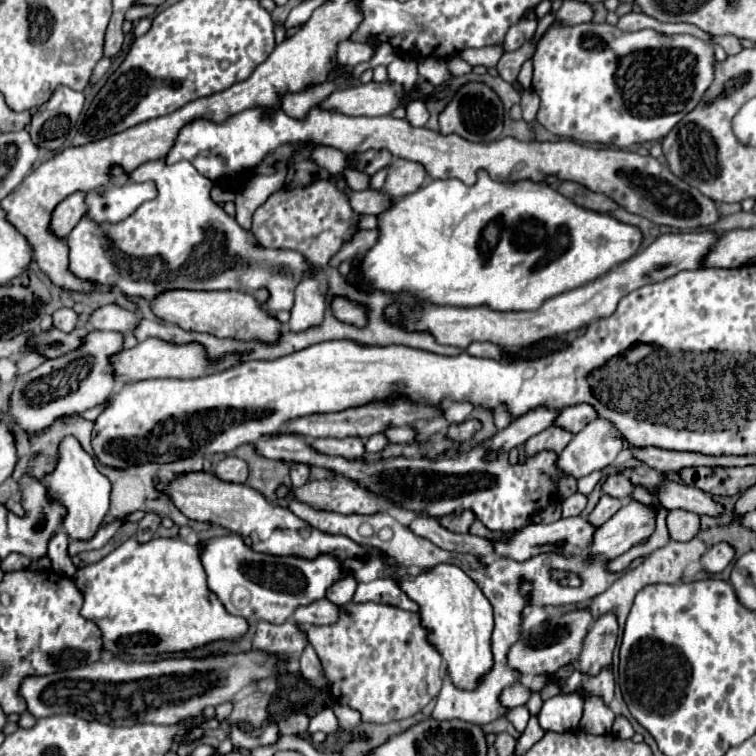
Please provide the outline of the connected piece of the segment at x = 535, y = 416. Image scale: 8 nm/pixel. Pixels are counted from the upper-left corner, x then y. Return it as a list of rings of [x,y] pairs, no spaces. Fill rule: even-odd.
[[[535,407],[527,413],[523,413],[509,427],[499,431],[491,439],[491,447],[489,447],[491,455],[495,455],[499,451],[509,453],[513,447],[525,443],[529,437],[551,427],[557,417],[559,417],[559,409],[551,409],[551,407]]]

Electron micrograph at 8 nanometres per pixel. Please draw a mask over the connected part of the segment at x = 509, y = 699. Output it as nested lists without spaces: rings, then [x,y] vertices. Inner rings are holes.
[[[515,681],[513,685],[505,687],[499,695],[499,703],[507,709],[513,709],[513,707],[519,707],[519,705],[525,705],[531,697],[531,689],[527,685],[523,685],[521,681]]]

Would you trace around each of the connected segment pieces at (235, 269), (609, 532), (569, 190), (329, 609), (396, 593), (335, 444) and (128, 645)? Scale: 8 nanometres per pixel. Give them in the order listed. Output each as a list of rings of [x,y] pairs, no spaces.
[[[155,159],[141,163],[129,179],[133,183],[153,181],[157,187],[157,197],[149,203],[143,203],[133,215],[119,223],[97,223],[87,213],[75,225],[75,231],[67,235],[69,241],[69,267],[79,279],[95,281],[107,287],[117,287],[129,297],[141,297],[145,301],[153,301],[163,291],[173,289],[193,289],[193,291],[221,291],[233,289],[243,293],[253,293],[257,289],[267,289],[269,299],[265,301],[267,311],[281,311],[293,307],[293,291],[307,277],[307,269],[311,269],[305,255],[297,251],[285,249],[267,249],[257,237],[243,229],[235,217],[227,215],[225,209],[211,199],[211,179],[201,175],[191,161],[177,161],[173,165],[165,163],[165,159]]]
[[[631,501],[621,507],[607,523],[603,523],[591,545],[593,555],[615,559],[629,551],[633,545],[647,541],[655,531],[657,505],[643,505],[641,501]]]
[[[563,181],[559,185],[559,193],[567,199],[571,199],[573,203],[577,203],[579,207],[591,209],[591,211],[599,211],[599,213],[609,213],[613,209],[617,209],[617,203],[605,195],[593,193],[587,187],[579,185],[579,183],[571,183],[571,181]]]
[[[319,599],[307,607],[299,607],[299,611],[295,611],[293,619],[299,625],[333,625],[337,623],[339,615],[341,615],[343,607],[331,603],[329,599]]]
[[[381,577],[381,579],[375,579],[371,583],[359,583],[353,601],[355,603],[367,603],[367,601],[385,603],[385,605],[401,607],[405,611],[419,613],[417,605],[405,595],[405,591],[401,589],[399,581],[393,579],[393,577]]]
[[[345,437],[345,439],[315,439],[311,443],[317,451],[325,455],[341,455],[345,459],[361,459],[365,451],[365,439]]]
[[[155,537],[149,543],[127,539],[105,559],[85,565],[75,573],[75,583],[81,589],[85,603],[81,615],[97,623],[103,633],[103,647],[115,655],[157,655],[165,651],[191,651],[217,639],[239,639],[247,631],[247,621],[227,613],[223,603],[207,587],[207,575],[199,561],[195,545],[173,537]]]

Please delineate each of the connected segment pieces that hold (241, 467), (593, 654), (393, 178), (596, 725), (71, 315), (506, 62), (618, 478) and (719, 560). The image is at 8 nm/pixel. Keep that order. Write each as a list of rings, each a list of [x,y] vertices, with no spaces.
[[[225,457],[223,461],[217,463],[215,475],[221,481],[231,481],[231,483],[245,483],[249,477],[249,467],[243,459],[237,457]]]
[[[613,611],[597,617],[593,621],[593,625],[589,627],[589,633],[583,641],[579,669],[595,675],[605,665],[609,665],[615,643],[617,643],[617,633],[619,633],[619,623],[617,623],[617,615]]]
[[[393,159],[391,167],[389,167],[389,175],[383,185],[383,191],[395,199],[405,197],[409,193],[415,193],[423,185],[425,175],[427,173],[421,163],[407,161],[407,159]]]
[[[585,699],[585,711],[581,719],[581,729],[593,735],[611,733],[611,723],[615,713],[601,703],[601,699]]]
[[[59,309],[53,313],[53,325],[63,331],[63,333],[71,333],[77,327],[79,315],[73,309]]]
[[[527,41],[519,51],[505,53],[505,55],[499,59],[499,65],[497,65],[499,75],[501,75],[503,79],[515,81],[515,77],[517,77],[517,73],[519,73],[517,69],[521,67],[521,63],[523,63],[525,59],[529,59],[529,57],[533,55],[533,51],[535,51],[535,45],[533,45],[531,41]]]
[[[615,473],[615,475],[609,475],[603,483],[603,491],[611,497],[617,497],[617,499],[625,499],[633,493],[635,485],[631,483],[629,475],[627,473]]]
[[[717,543],[701,559],[703,569],[709,571],[709,573],[719,573],[719,571],[723,571],[731,563],[733,555],[735,555],[735,547],[733,545],[729,545],[729,543]]]

